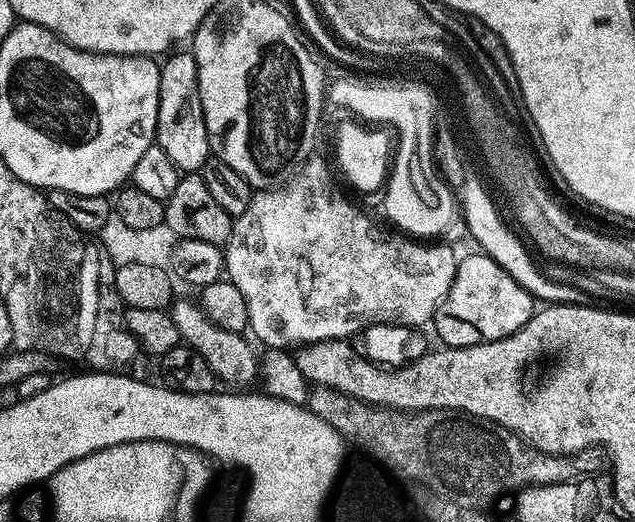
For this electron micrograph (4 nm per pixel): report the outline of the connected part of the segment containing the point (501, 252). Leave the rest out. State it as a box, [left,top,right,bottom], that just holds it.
[459,179,587,304]

